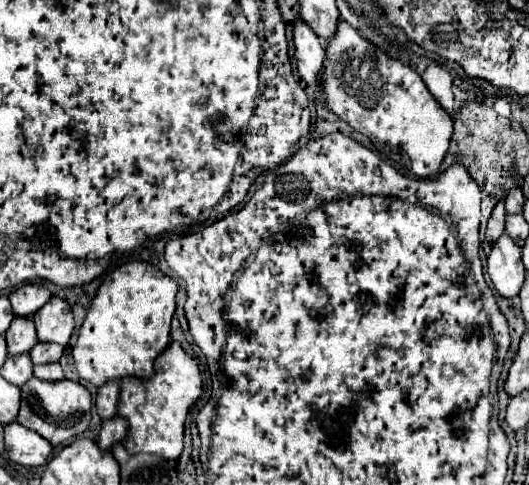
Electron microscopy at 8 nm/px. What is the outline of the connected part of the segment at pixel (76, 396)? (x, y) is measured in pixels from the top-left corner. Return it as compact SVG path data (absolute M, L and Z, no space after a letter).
M31 376L21 388L21 410L17 422L25 428L35 430L53 446L71 440L85 432L91 422L91 394L79 382L63 378L61 382L47 382Z

